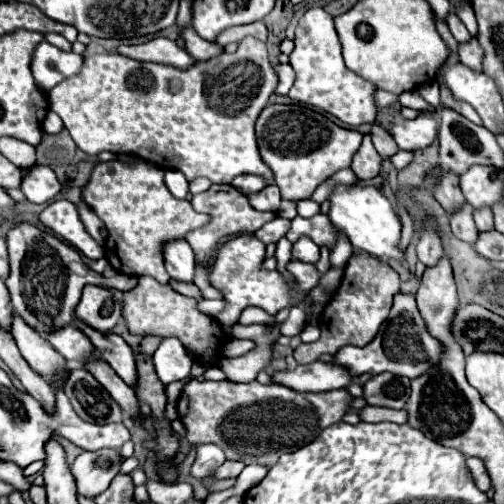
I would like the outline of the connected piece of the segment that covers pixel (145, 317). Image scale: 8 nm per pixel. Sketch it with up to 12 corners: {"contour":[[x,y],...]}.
{"contour":[[152,277],[124,293],[132,335],[176,337],[202,365],[228,335]]}

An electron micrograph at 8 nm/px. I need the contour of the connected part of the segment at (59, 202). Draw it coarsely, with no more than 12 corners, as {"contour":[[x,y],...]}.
{"contour":[[56,199],[40,221],[88,259],[104,249],[86,231],[78,207]]}

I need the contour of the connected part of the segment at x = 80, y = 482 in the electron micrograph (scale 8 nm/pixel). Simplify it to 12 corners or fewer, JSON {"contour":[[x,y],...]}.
{"contour":[[118,449],[84,451],[72,463],[78,493],[100,495],[118,471]]}

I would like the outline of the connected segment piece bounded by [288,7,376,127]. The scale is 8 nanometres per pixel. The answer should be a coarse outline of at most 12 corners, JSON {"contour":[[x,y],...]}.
{"contour":[[334,17],[298,21],[288,97],[350,127],[376,119],[374,87],[344,65]]}

